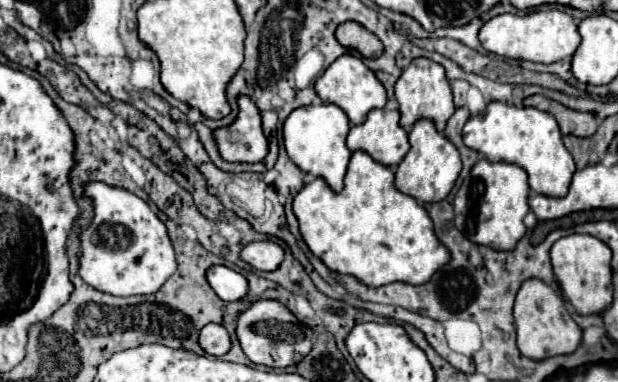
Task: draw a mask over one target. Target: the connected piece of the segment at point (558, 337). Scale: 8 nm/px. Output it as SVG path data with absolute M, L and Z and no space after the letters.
M527 279L515 297L515 329L517 329L517 347L519 351L535 361L573 353L581 343L581 329L567 313L559 295L551 291L541 279Z

